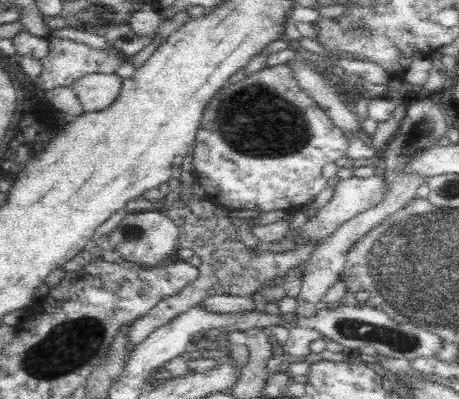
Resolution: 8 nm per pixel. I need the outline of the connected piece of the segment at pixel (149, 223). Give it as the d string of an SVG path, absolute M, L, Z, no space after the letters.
M161 209L127 213L122 222L110 233L108 246L120 252L122 258L152 268L164 259L175 256L179 242L179 228Z

